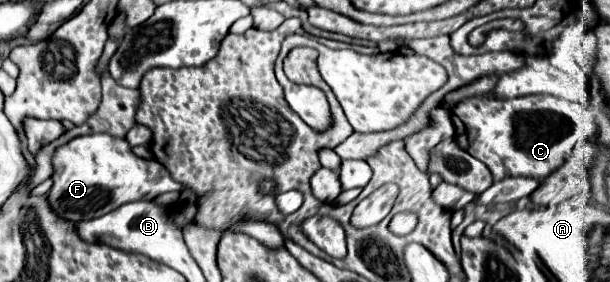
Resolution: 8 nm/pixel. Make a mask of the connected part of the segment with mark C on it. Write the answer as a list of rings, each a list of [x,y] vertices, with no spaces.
[[[488,94],[472,96],[468,100],[462,100],[452,110],[452,122],[454,122],[454,140],[460,148],[464,148],[468,154],[478,158],[488,166],[494,180],[502,180],[506,176],[530,176],[530,178],[546,178],[550,172],[554,172],[564,162],[564,148],[562,140],[570,134],[572,124],[582,122],[584,110],[580,104],[556,98],[556,96],[520,96],[510,100],[490,98]]]

